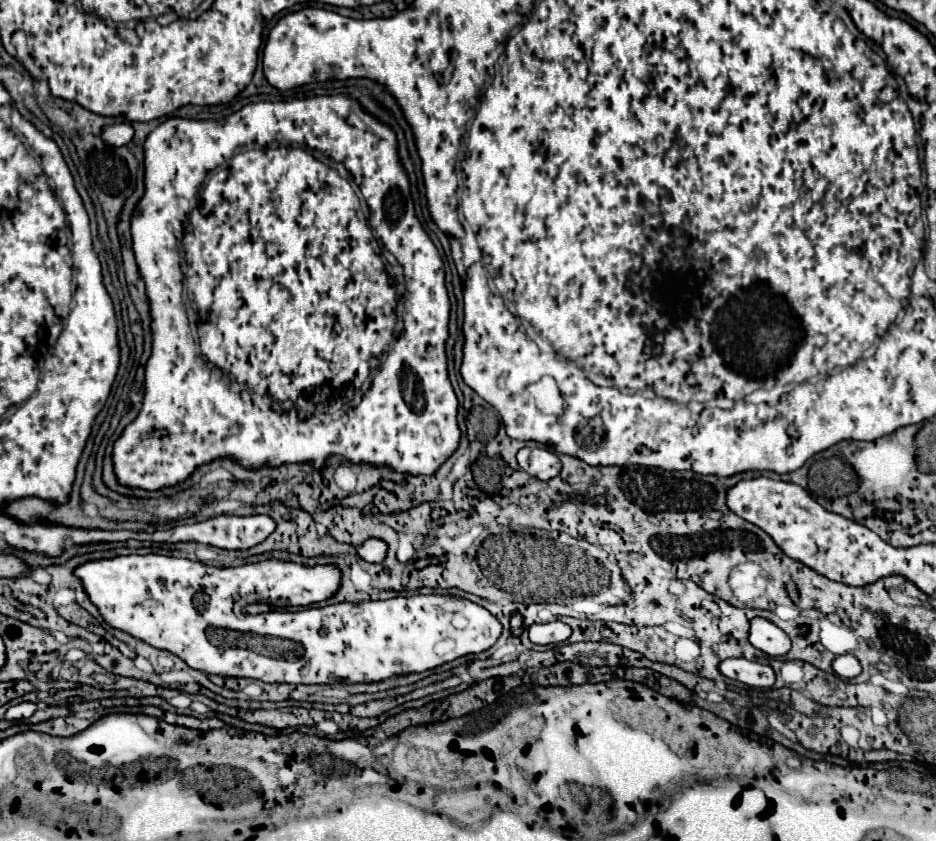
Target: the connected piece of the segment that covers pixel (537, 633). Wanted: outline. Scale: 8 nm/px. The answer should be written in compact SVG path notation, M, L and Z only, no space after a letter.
M560 621L534 624L527 627L527 629L530 641L536 645L556 645L556 643L564 643L572 635L572 629L566 623L560 623Z

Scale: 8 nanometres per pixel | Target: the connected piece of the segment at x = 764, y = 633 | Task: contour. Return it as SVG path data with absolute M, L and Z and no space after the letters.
M752 619L750 625L750 643L758 649L762 649L764 653L772 655L772 657L780 657L786 655L790 649L790 641L788 635L778 629L776 625L772 625L766 619Z

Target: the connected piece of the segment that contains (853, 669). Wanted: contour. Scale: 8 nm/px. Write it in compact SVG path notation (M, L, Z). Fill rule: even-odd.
M840 655L834 659L832 663L834 667L834 673L838 677L844 677L844 679L850 679L850 677L856 677L860 675L862 667L860 667L860 661L854 657L854 655Z

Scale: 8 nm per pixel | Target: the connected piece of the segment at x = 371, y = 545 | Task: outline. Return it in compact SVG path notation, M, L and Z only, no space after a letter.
M368 539L364 545L360 545L360 547L356 547L358 549L358 553L364 557L364 555L374 555L376 559L376 563L378 561L384 561L384 557L386 557L386 545L380 541L380 539Z

